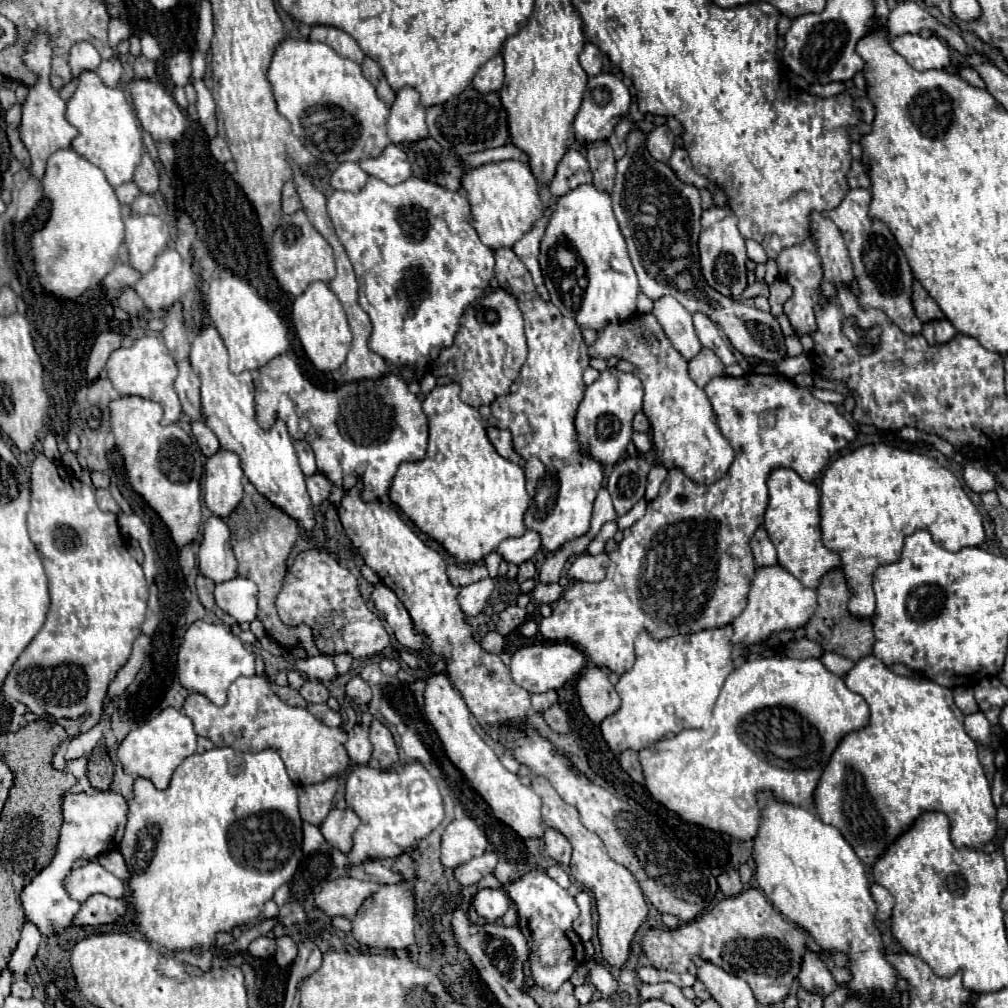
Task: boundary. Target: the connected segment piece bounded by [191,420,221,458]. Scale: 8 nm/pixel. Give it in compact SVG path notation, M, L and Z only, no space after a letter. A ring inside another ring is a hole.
M195 420L195 422L191 422L191 428L193 428L193 434L195 434L195 438L197 438L197 444L199 444L199 448L201 448L201 452L209 458L209 456L213 456L221 446L219 446L219 440L217 440L217 436L213 434L213 430L211 428L207 428L201 420Z

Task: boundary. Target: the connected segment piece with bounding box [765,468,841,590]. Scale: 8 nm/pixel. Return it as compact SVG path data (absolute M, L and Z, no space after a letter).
M787 468L773 470L767 480L767 486L769 486L769 506L765 512L765 530L769 534L769 540L777 548L779 566L783 566L795 578L799 578L803 586L817 590L821 578L829 570L841 568L839 556L827 550L821 542L819 490Z

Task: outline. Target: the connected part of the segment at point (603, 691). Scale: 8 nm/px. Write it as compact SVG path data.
M597 666L583 670L577 682L577 696L581 708L595 724L601 724L607 716L615 714L621 704L615 686Z

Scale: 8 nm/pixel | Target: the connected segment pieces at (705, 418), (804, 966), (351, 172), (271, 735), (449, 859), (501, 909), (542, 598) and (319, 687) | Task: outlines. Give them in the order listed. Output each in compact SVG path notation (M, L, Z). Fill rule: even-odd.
M637 314L629 322L607 324L597 342L589 346L589 356L605 360L617 356L635 364L635 376L645 388L643 412L651 422L657 456L667 470L679 468L695 484L711 484L725 476L733 462L733 448L717 426L707 394L689 378L687 362L671 346L653 314Z
M809 948L803 954L797 980L805 990L815 990L815 994L823 994L823 996L831 994L837 988L837 982L833 980L827 964L823 962L823 956Z
M343 162L343 164L339 164L339 168L331 174L331 186L333 186L335 190L359 192L359 190L365 186L367 178L369 178L369 174L363 172L357 162Z
M265 676L235 680L229 688L225 706L215 706L203 694L189 694L183 702L183 712L193 720L195 732L209 738L215 746L231 746L239 752L275 750L283 758L287 774L297 786L325 782L351 766L345 750L347 734L341 732L341 728L325 726L305 708L293 708L281 702L269 688Z
M471 818L453 820L441 836L441 862L447 868L485 852L487 838Z
M481 888L475 896L473 896L473 902L471 906L475 908L475 912L493 922L493 920L499 920L507 908L509 908L509 900L505 898L505 894L501 890L495 890L495 888Z
M537 584L533 590L533 600L537 604L553 604L563 594L563 588L559 584Z
M307 680L307 682L301 686L299 694L301 694L307 702L321 702L321 704L327 702L327 698L329 698L327 688L325 688L323 682L319 682L319 680Z

